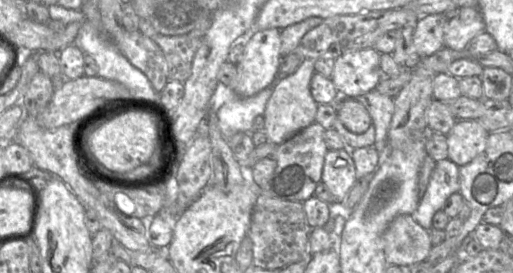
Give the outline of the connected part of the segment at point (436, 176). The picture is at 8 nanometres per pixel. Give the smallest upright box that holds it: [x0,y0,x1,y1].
[411,158,459,230]

